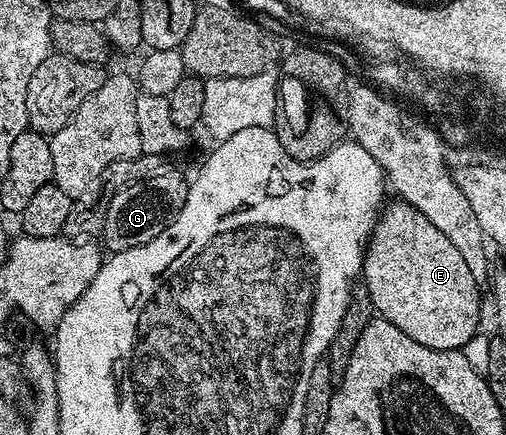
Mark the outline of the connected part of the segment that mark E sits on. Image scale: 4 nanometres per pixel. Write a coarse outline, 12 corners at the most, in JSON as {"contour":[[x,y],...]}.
{"contour":[[403,202],[383,207],[361,283],[420,346],[461,350],[480,285]]}

